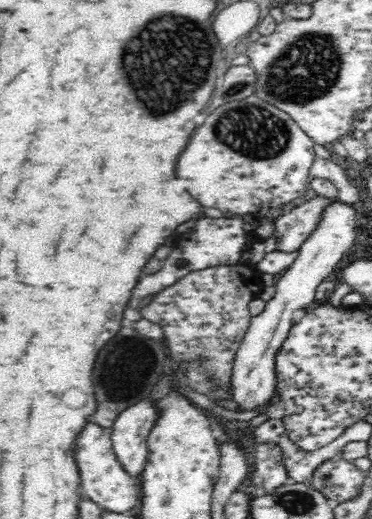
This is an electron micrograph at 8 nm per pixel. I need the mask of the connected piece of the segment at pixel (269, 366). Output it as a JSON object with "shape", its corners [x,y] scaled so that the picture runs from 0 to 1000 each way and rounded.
{"shape":[[[890,387],[860,412],[860,424],[839,451],[812,468],[796,486],[796,497],[780,513],[753,528],[739,547],[737,570],[715,580],[702,605],[680,609],[656,651],[640,667],[626,701],[624,736],[629,775],[645,778],[648,790],[683,790],[715,780],[739,767],[745,755],[742,680],[769,655],[780,634],[790,628],[790,603],[798,597],[825,599],[847,592],[849,555],[871,543],[909,505],[925,497],[925,486],[946,478],[957,459],[957,403],[946,393]]]}

